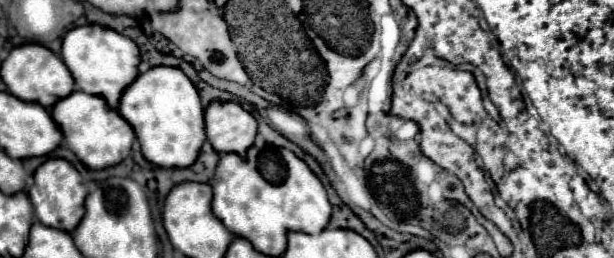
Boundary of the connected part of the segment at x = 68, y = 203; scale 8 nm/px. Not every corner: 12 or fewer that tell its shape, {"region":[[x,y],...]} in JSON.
{"region":[[65,159],[35,171],[29,199],[47,227],[73,231],[87,187]]}

